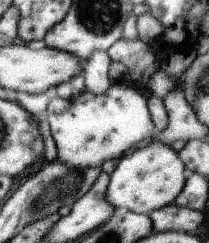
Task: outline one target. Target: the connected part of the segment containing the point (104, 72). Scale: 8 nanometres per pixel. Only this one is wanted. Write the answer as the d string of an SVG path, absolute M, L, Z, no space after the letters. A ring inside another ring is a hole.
M95 50L83 63L82 73L85 89L94 94L102 94L111 87L109 68L112 59L106 50Z

